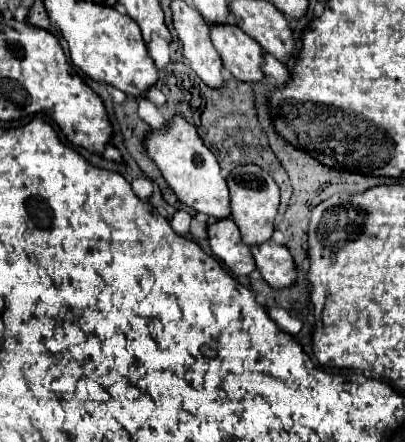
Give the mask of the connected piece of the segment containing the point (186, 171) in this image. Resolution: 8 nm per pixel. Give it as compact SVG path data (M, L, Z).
M175 114L167 128L161 128L161 132L151 130L145 136L145 150L149 152L149 158L157 164L163 178L167 180L169 188L175 192L177 200L189 208L195 208L197 212L203 212L211 218L227 218L229 212L229 190L225 184L225 178L221 176L219 164L213 156L213 152L203 144L201 136L197 134L197 128L185 120L183 114Z

